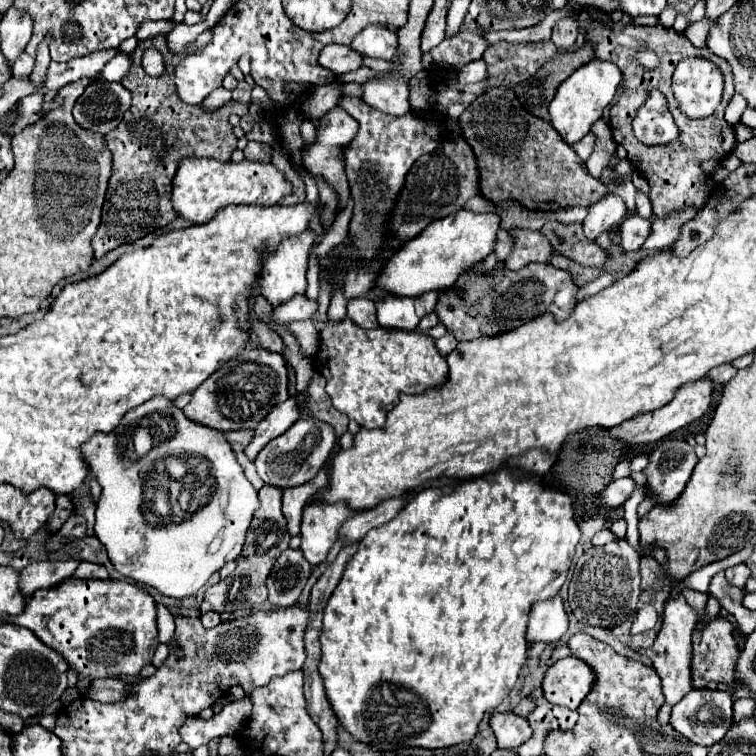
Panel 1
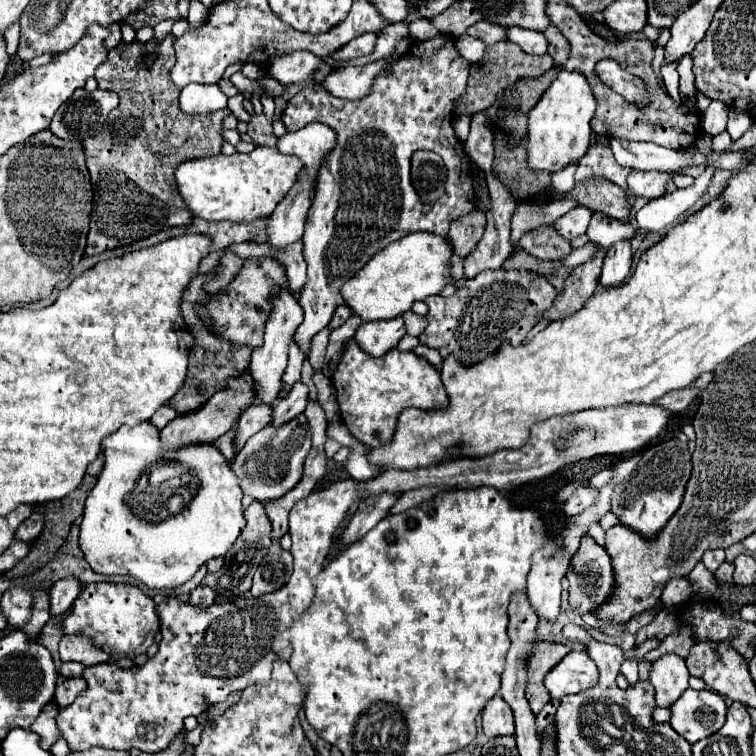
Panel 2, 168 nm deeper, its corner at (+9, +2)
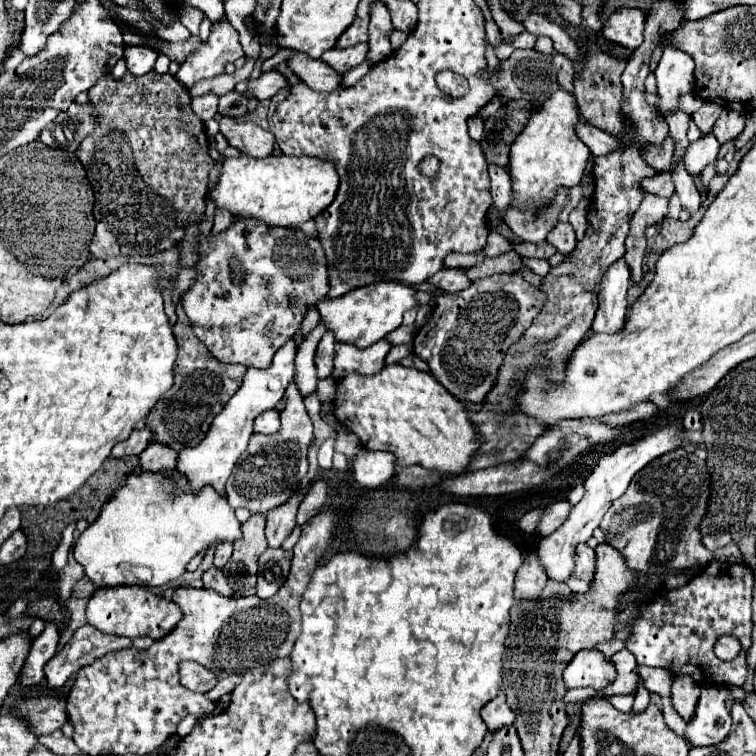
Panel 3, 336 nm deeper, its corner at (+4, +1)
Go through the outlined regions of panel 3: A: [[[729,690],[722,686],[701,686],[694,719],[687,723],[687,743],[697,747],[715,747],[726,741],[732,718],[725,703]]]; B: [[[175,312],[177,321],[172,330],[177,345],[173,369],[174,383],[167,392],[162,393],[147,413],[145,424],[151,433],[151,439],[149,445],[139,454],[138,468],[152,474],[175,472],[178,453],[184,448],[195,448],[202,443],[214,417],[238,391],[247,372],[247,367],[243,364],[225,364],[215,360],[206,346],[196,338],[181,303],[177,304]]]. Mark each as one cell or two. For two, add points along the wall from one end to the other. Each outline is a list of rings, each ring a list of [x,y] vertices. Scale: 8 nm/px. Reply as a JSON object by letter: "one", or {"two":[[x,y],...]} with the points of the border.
{"A":"one","B":{"two":[[149,445],[151,443],[162,444],[177,453]]}}

